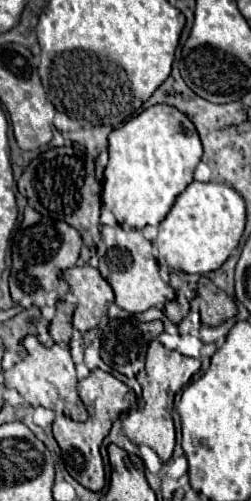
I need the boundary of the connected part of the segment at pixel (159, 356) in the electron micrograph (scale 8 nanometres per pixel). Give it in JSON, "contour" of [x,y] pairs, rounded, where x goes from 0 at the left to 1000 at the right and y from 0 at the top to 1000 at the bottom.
{"contour":[[[618,677],[618,681],[602,681],[594,701],[586,701],[578,741],[550,747],[550,760],[566,774],[562,792],[578,800],[570,812],[518,818],[490,832],[490,864],[514,872],[514,880],[530,880],[546,888],[602,892],[649,924],[681,916],[681,904],[697,892],[697,848],[689,832],[681,832],[689,792],[793,741],[793,733],[801,733],[793,717],[761,717],[761,713],[737,713],[705,701],[681,701]]]}

